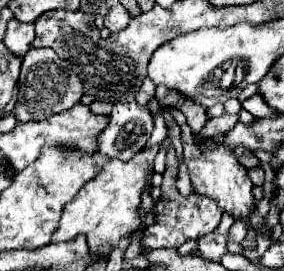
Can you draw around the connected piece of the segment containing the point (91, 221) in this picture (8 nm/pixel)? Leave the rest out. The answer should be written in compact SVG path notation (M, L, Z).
M162 145L146 147L128 161L108 161L102 165L100 173L90 179L80 193L64 207L60 227L52 235L52 243L62 243L84 233L92 251L110 251L122 237L128 237L140 227L140 201L144 191L152 191L150 179L154 175L154 157Z

